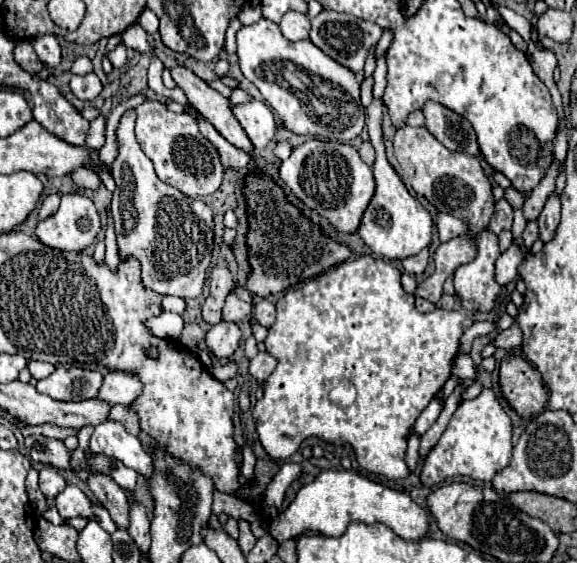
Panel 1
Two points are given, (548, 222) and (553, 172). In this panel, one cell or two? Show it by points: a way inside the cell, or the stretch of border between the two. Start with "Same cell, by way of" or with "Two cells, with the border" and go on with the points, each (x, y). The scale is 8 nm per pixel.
Two cells, with the border (536, 221), (539, 219), (539, 216), (541, 215), (541, 212), (543, 211), (543, 208), (545, 207), (547, 200), (553, 195), (553, 192), (556, 192)

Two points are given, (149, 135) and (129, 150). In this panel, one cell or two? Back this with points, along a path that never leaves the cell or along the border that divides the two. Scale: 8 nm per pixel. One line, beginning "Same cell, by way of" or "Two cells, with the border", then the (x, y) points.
Two cells, with the border (134, 109), (136, 114), (134, 133), (137, 144), (145, 153), (145, 156), (153, 163), (159, 180), (173, 186)

